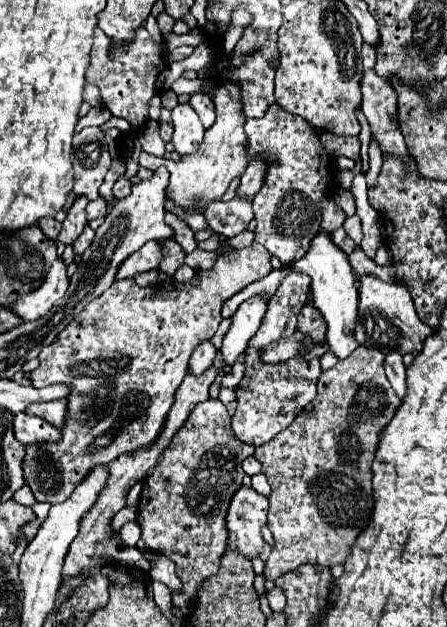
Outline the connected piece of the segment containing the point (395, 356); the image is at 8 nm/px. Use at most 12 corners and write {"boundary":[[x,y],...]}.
{"boundary":[[386,354],[384,370],[394,392],[406,394],[402,354]]}

